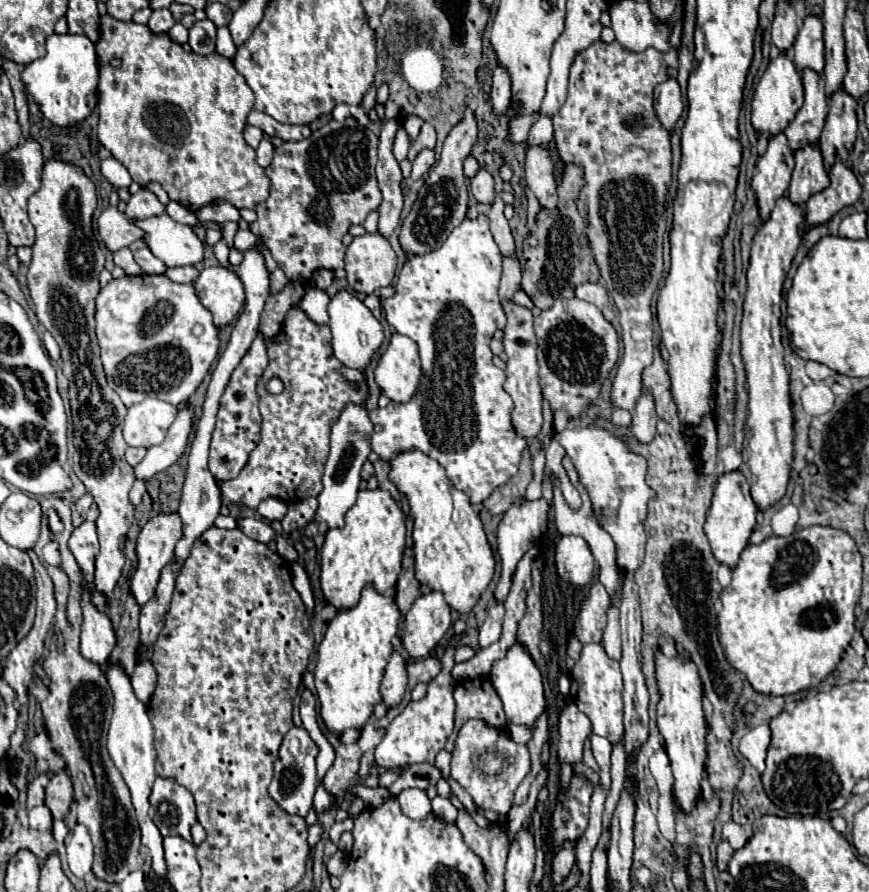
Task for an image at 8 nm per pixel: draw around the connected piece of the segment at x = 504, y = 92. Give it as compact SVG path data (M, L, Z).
M497 64L497 68L493 70L491 100L493 100L493 112L505 114L505 106L509 106L511 102L511 74L503 64Z

